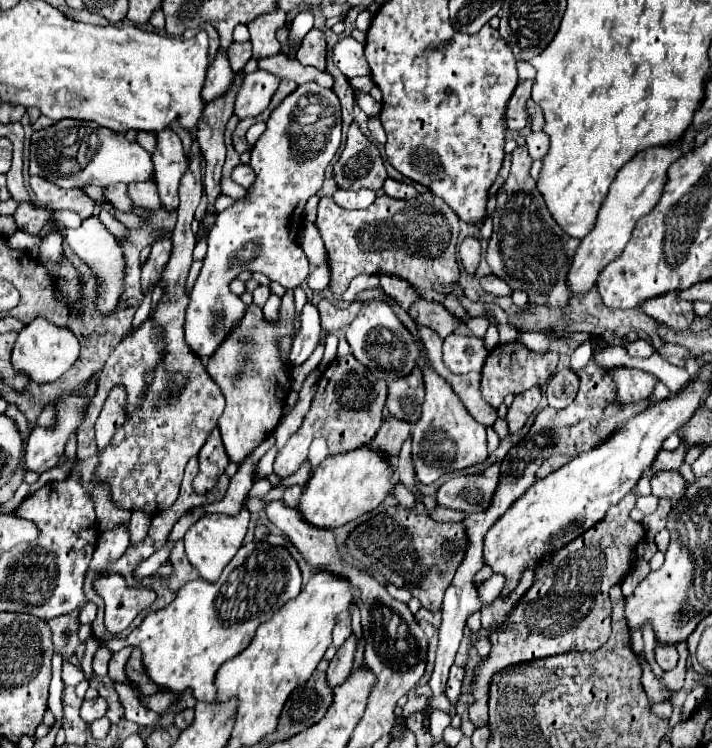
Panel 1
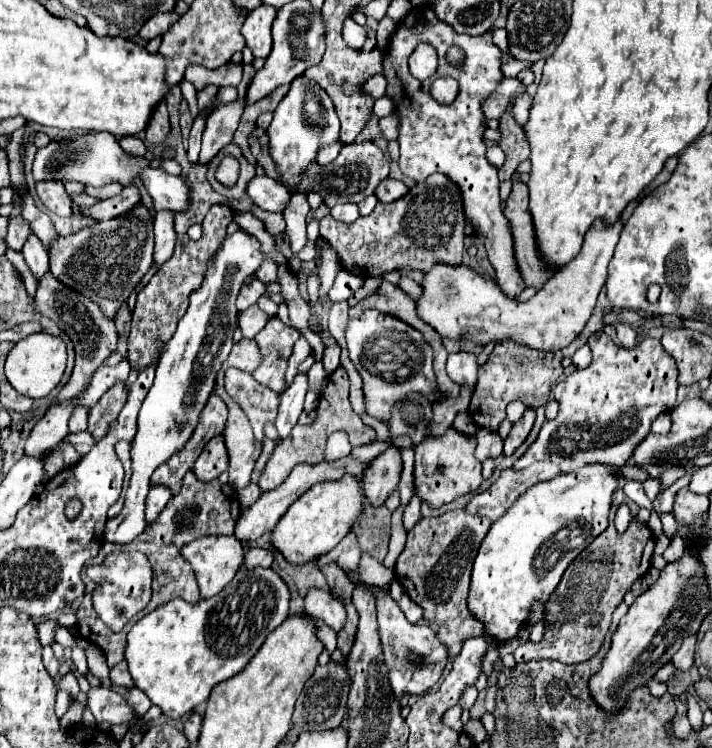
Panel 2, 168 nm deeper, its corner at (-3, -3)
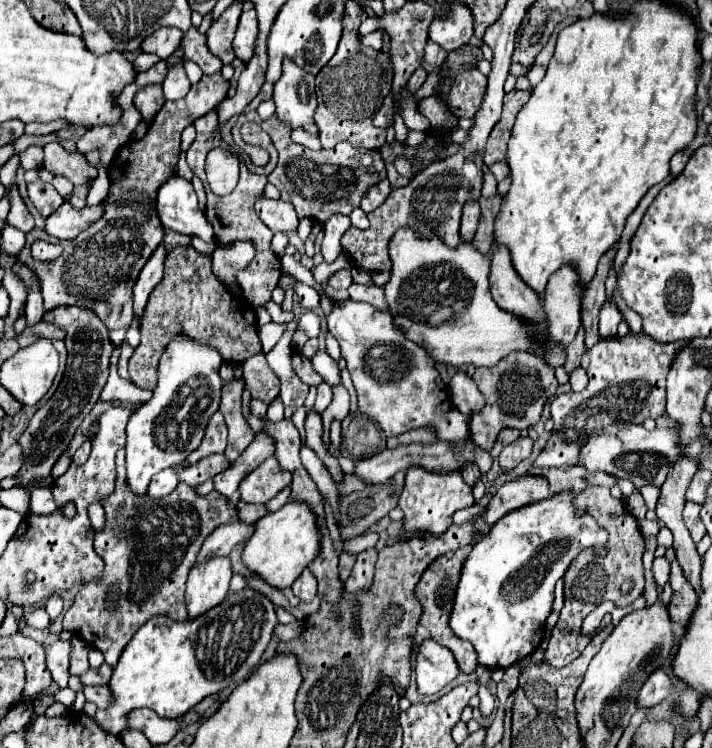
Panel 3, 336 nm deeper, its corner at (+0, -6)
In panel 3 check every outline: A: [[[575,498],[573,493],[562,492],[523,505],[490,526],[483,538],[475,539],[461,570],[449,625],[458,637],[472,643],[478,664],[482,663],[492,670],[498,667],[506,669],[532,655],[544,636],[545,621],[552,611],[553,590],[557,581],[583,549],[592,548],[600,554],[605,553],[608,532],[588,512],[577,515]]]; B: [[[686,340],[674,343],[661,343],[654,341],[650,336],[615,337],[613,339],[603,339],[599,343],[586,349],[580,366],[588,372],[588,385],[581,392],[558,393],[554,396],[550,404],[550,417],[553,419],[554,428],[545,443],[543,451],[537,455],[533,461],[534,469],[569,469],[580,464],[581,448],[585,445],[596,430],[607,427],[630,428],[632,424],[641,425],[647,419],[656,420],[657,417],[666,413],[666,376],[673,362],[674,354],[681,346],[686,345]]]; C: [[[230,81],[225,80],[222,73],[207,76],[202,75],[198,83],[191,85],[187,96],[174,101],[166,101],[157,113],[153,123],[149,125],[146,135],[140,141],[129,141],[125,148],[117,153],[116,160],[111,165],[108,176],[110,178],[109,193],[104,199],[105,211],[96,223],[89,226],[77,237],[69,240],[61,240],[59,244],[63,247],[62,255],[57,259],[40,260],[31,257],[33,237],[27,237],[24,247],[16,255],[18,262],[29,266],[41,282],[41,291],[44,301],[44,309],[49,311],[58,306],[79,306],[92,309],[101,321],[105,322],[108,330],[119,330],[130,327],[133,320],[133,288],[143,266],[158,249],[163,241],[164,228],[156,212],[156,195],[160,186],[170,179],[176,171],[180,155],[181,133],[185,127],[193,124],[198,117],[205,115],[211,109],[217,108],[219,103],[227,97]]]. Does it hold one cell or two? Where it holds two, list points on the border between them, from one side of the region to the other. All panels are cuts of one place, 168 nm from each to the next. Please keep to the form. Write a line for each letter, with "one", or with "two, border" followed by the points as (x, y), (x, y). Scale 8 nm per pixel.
A: one
B: one
C: one

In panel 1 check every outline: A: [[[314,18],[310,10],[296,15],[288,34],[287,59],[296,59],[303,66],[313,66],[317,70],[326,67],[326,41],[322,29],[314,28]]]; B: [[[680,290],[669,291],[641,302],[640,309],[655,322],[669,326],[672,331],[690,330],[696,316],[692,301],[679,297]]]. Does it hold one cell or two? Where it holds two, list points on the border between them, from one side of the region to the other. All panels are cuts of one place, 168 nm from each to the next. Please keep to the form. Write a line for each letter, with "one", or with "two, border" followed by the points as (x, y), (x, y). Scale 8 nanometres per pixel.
A: two, border (314, 28), (303, 37), (296, 51), (296, 57)
B: one

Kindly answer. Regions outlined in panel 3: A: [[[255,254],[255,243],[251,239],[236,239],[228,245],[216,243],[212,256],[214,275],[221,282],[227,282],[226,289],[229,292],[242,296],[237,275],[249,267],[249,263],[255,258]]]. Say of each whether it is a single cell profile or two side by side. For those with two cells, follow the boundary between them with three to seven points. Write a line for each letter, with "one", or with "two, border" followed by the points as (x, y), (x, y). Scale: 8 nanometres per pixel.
A: one

